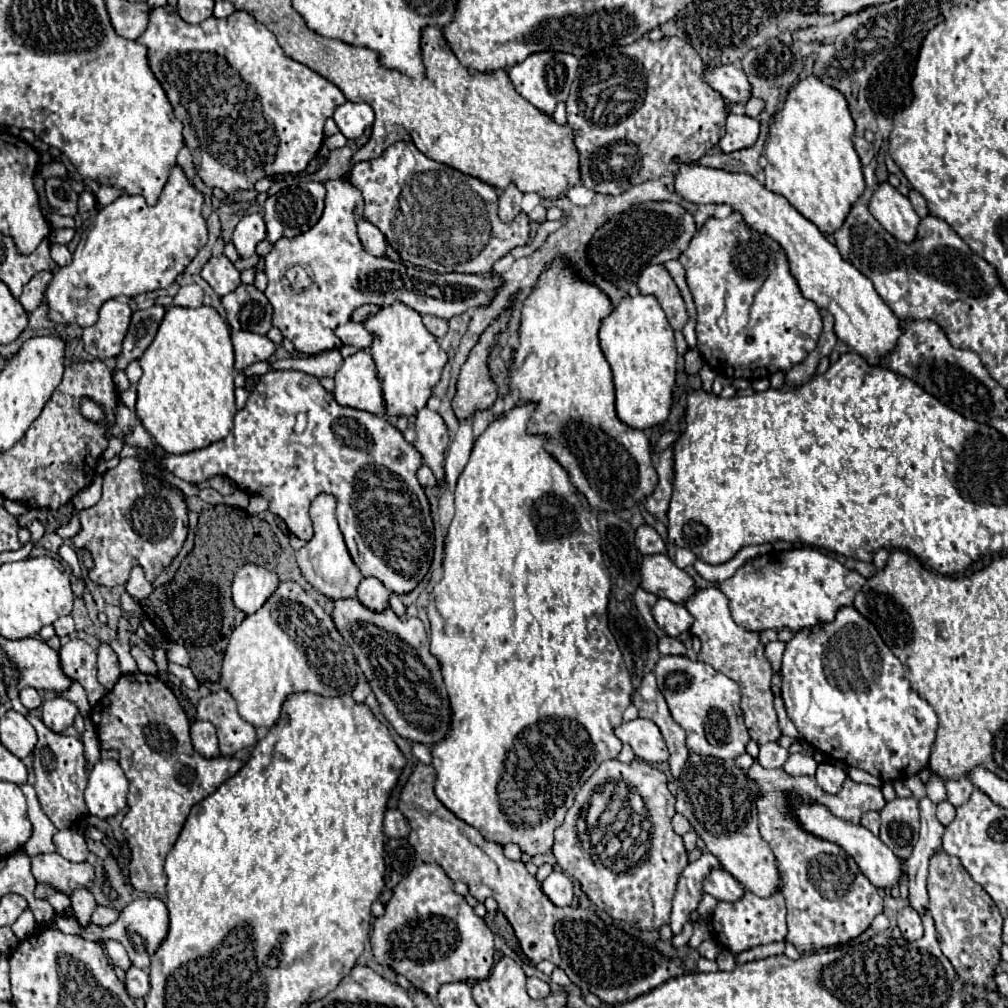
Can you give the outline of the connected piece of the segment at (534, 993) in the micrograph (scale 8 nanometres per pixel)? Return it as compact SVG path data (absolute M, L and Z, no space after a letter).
M529 977L527 979L527 993L533 997L533 999L545 999L551 989L549 989L549 983L539 979L539 977Z

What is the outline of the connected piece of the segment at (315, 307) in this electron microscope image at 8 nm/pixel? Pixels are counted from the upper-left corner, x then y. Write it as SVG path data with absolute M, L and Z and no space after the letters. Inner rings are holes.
M327 181L325 187L327 195L321 219L303 235L293 239L281 237L265 255L265 275L269 279L265 297L273 305L273 325L299 353L317 355L327 349L339 349L341 341L333 333L335 327L347 323L351 313L365 303L381 303L387 307L393 301L399 301L421 315L429 313L451 319L473 305L487 305L495 287L501 285L499 277L467 273L439 275L433 271L421 271L413 265L407 269L403 263L369 255L357 237L357 221L363 217L361 193L347 181ZM293 265L307 269L311 287L303 291L291 289L285 271Z

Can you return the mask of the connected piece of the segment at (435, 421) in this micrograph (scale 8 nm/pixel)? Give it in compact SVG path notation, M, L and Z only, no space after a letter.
M423 407L417 413L415 431L417 431L415 449L421 453L423 461L431 467L431 471L437 479L437 485L441 485L445 481L443 459L445 459L445 449L449 443L447 427L435 411L431 411L429 407Z

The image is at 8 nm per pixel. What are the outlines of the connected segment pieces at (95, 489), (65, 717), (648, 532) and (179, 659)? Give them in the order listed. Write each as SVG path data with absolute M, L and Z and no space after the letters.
M97 475L91 485L87 485L83 491L79 491L75 497L73 497L73 505L75 509L87 509L87 507L93 507L101 497L101 477Z
M55 697L55 699L47 699L43 703L43 711L41 713L43 713L43 723L51 731L63 733L69 725L73 725L73 719L79 713L79 709L71 701L67 701L63 697Z
M641 525L635 533L635 545L637 549L641 551L641 555L649 557L649 555L655 555L655 553L665 553L665 543L663 539L659 537L659 533L649 527L649 525Z
M173 643L173 645L171 645L171 657L169 657L169 661L173 661L173 663L177 663L177 665L187 667L187 665L189 665L189 661L191 661L191 657L189 657L189 653L183 649L183 645Z

